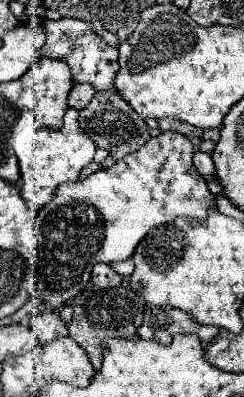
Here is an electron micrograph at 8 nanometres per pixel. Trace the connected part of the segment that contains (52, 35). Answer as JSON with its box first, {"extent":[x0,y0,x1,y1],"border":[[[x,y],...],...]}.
{"extent":[41,18,119,90],"border":[[[61,18],[61,20],[43,20],[43,28],[47,34],[47,42],[41,48],[43,58],[57,58],[69,64],[73,82],[87,82],[95,86],[95,90],[115,90],[115,74],[119,72],[119,54],[115,46],[109,46],[103,38],[99,38],[93,28],[85,20],[77,18]]]}

